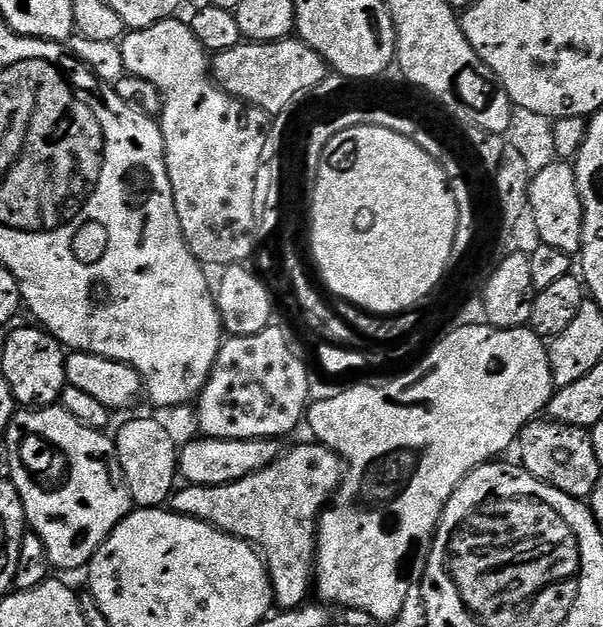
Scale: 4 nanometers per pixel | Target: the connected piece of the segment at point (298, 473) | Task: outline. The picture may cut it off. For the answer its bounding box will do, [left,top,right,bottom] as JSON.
[169,441,340,611]

